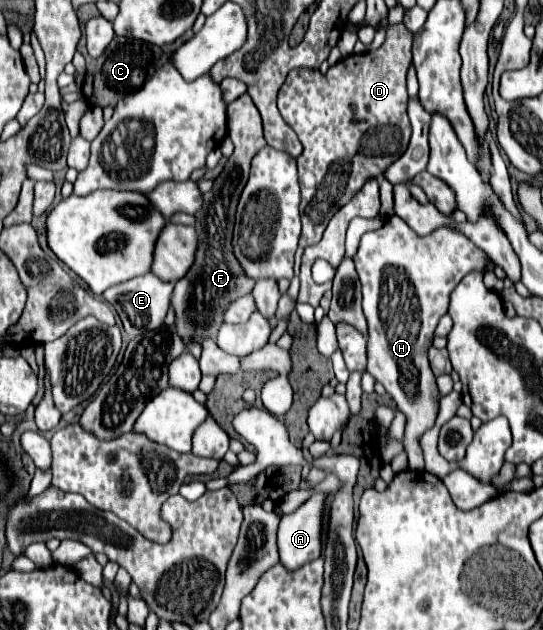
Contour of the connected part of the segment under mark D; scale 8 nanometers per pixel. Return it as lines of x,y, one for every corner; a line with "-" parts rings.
405,23
389,25
385,43
369,53
349,55
337,65
329,67
323,75
319,69
293,69
277,95
277,107
281,117
299,135
305,151
297,157
299,183
301,183
301,223
303,233
301,247
313,245
321,239
329,219
341,209
369,177
381,177
385,169
405,153
411,137
411,123
407,117
407,71
413,63
411,57
413,33
405,29

